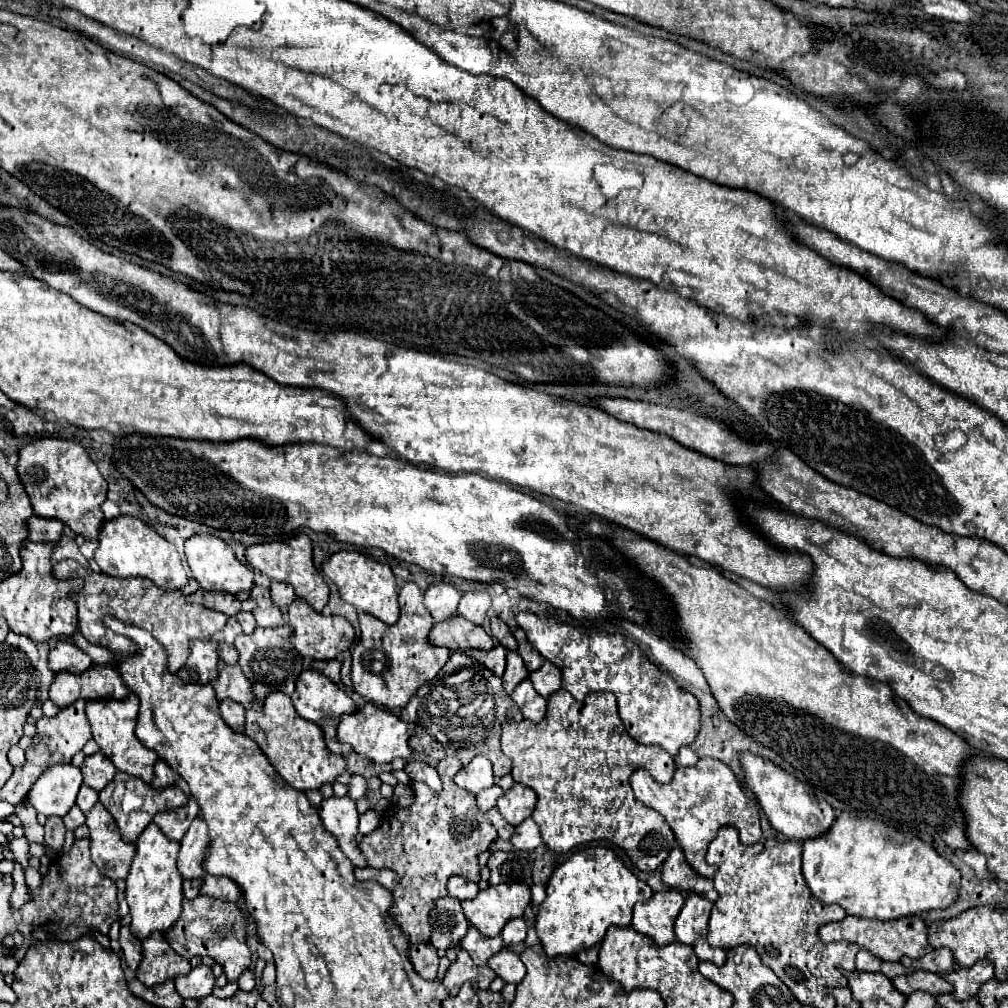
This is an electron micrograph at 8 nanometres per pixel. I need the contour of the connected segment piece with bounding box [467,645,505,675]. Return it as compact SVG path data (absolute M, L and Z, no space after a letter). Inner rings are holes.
M495 645L491 651L469 649L467 655L483 663L485 667L489 667L495 675L503 675L503 669L505 669L505 647L503 645Z

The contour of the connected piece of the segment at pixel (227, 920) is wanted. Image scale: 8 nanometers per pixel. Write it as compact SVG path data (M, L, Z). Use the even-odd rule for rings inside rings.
M199 895L195 899L183 901L181 919L177 921L177 927L173 927L173 931L165 933L165 939L169 941L171 949L185 959L191 959L195 955L199 957L209 955L213 961L223 965L223 973L231 983L235 983L239 975L251 965L251 951L247 949L245 943L247 935L245 929L247 929L247 919L235 903L221 901L209 895Z

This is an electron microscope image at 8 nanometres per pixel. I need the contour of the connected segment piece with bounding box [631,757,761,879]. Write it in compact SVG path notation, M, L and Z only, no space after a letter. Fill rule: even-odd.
M703 757L693 767L677 767L673 781L667 785L657 783L647 769L637 769L631 775L631 787L641 803L665 817L683 847L689 865L703 877L711 879L715 875L715 867L705 861L705 847L713 841L719 827L731 825L738 829L739 838L745 845L753 845L761 839L757 803L747 797L733 771L729 771L729 767L725 767L719 759Z

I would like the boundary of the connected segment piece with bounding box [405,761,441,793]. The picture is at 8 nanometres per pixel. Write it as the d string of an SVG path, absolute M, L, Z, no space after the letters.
M409 761L405 771L411 777L411 781L421 781L421 783L429 785L437 793L441 791L441 779L439 779L435 767L429 767L427 763L421 763L421 761Z

